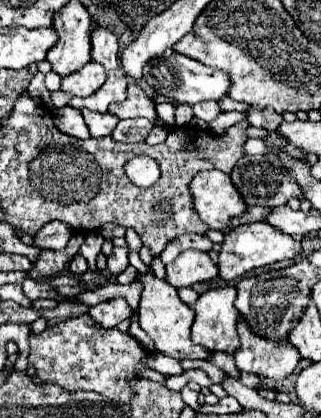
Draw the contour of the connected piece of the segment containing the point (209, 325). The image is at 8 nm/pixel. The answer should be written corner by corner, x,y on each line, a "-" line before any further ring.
220,287
202,293
192,309
196,311
192,325
192,341
210,351
224,351
234,355
240,347
236,325
240,321
234,309
236,289

